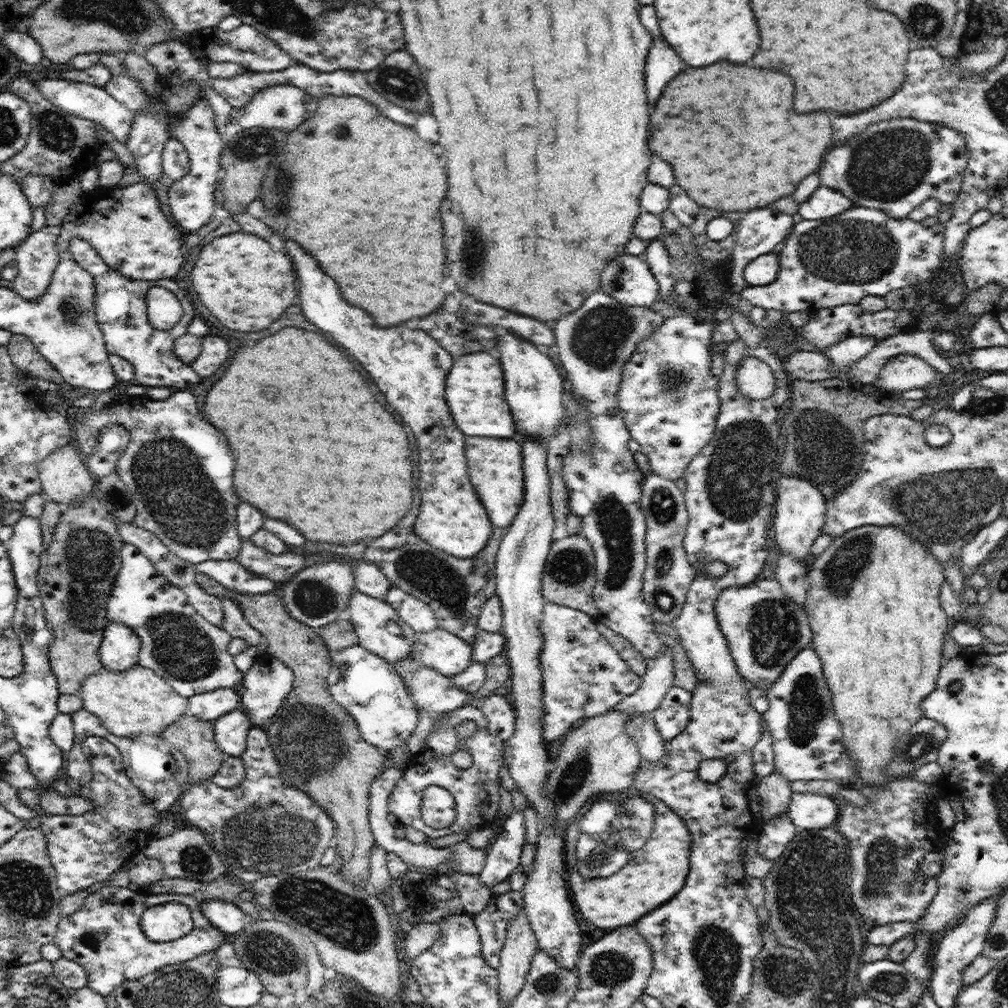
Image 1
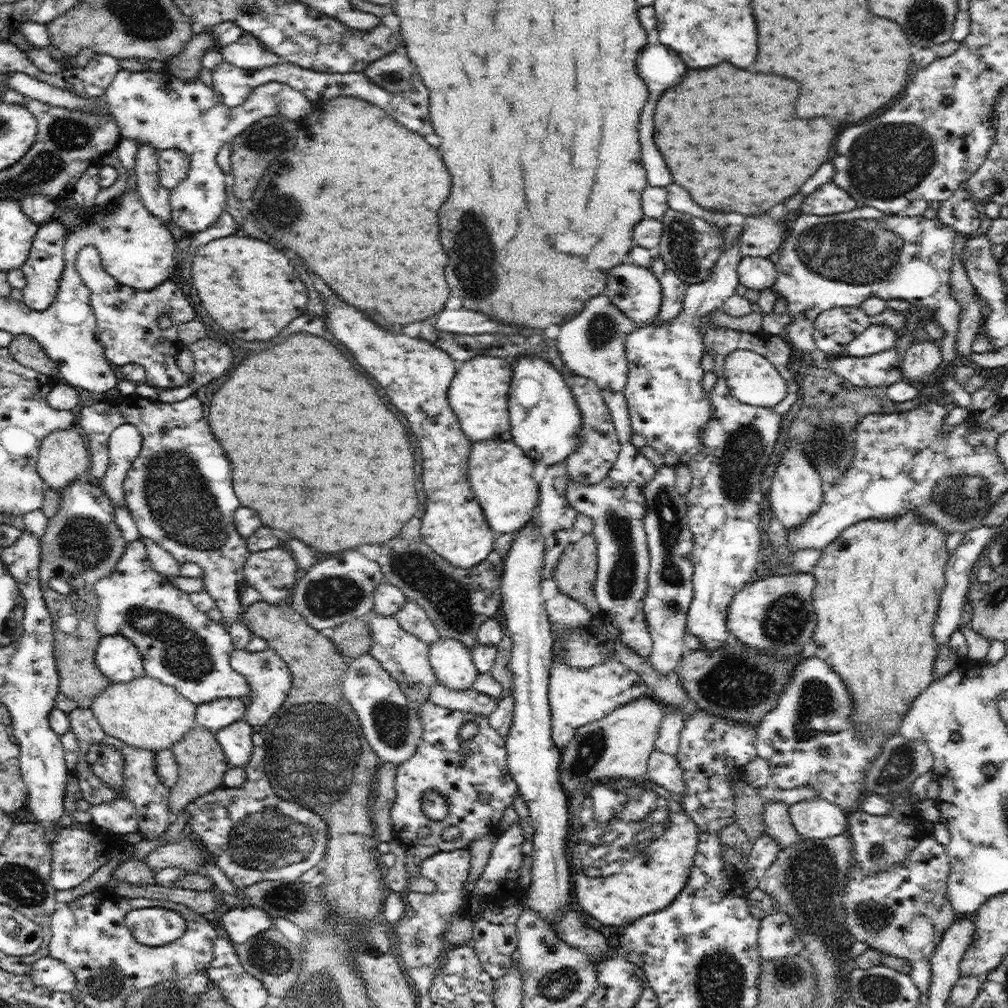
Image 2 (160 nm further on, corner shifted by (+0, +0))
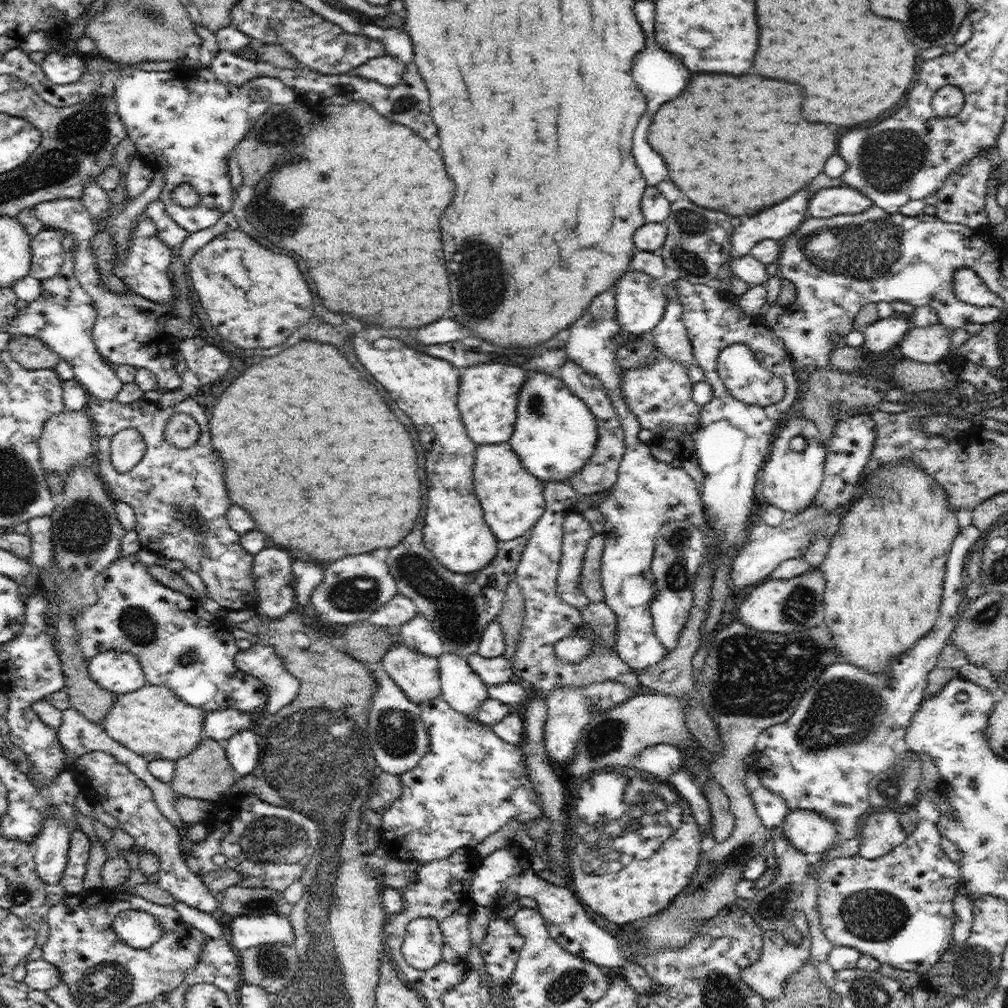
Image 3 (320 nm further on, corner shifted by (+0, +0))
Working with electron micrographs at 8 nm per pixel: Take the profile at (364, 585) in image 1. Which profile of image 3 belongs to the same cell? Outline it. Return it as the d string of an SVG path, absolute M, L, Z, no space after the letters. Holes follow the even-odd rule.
M398 593L390 602L381 606L367 619L370 624L387 626L391 629L399 628L407 623L407 620L415 617L418 613L414 601L407 596Z

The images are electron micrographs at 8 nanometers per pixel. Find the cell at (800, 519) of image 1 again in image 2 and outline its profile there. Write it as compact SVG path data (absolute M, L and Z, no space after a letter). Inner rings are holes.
M800 444L788 447L781 455L778 467L775 469L773 480L768 491L767 499L770 502L773 516L782 521L787 530L797 529L814 514L822 500L824 500L824 482L821 474L811 463Z

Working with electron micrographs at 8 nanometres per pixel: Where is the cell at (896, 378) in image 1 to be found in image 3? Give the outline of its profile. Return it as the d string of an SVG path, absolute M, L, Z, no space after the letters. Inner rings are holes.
M940 322L912 327L898 346L906 358L926 364L940 362L950 351L952 333Z

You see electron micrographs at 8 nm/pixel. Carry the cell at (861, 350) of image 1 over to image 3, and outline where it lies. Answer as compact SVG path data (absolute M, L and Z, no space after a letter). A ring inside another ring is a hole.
M906 318L878 319L862 329L864 343L862 348L867 353L881 353L898 346L899 342L910 329L910 322Z

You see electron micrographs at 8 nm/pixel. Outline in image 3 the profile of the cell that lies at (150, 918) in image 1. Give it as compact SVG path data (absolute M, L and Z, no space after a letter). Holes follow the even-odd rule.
M123 910L114 917L114 931L128 946L148 949L164 933L162 923L153 914L142 910Z

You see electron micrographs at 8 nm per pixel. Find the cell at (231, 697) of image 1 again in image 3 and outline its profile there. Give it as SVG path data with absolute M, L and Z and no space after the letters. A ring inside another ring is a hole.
M226 709L206 712L204 718L204 734L226 746L227 740L237 732L258 729L254 717L238 709Z

